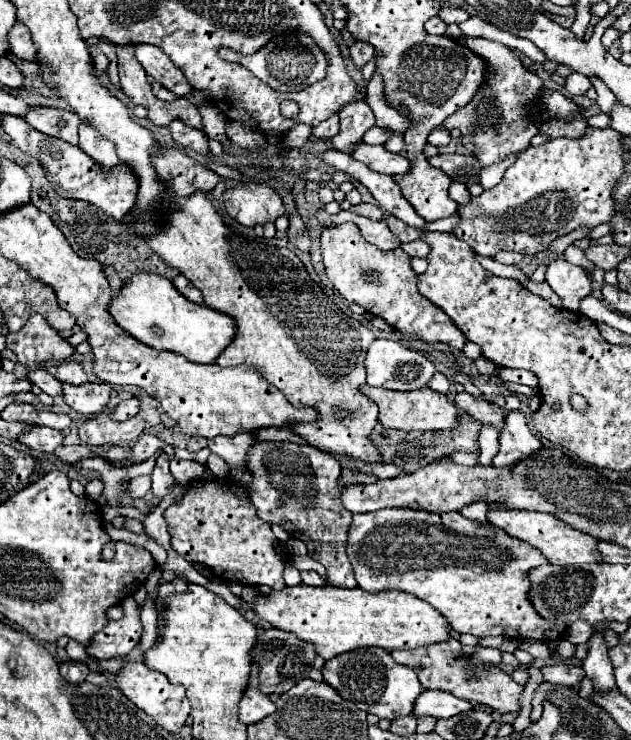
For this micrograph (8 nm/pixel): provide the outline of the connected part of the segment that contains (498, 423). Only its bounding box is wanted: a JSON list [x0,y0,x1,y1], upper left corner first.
[454,392,504,430]

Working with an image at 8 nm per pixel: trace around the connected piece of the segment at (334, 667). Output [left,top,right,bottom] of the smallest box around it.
[322,648,422,720]

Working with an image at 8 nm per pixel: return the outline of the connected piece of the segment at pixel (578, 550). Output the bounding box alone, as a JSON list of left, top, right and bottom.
[486,508,600,564]

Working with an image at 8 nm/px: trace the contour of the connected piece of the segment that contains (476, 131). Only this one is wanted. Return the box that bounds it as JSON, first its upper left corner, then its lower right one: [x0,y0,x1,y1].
[444,36,544,168]

